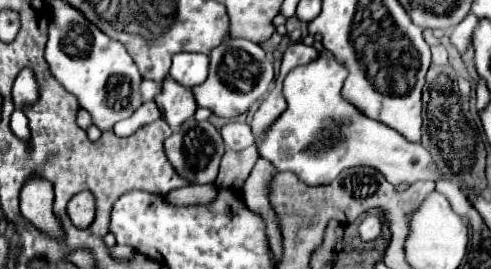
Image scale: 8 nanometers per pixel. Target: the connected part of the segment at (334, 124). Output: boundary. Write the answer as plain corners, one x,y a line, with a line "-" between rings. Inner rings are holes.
328,51
322,53
316,59
316,63
308,63
290,71
290,75
284,79
284,97
286,97
288,107
266,131
258,135
256,139
258,155
270,161
276,171
292,171
306,185
326,185
334,181
340,171
350,169
350,167
374,167
382,175
386,175
386,179
392,185
398,185
402,181
416,183
420,179
436,181
440,177
446,177
432,165
432,159
422,145
406,141
394,129
374,119
366,119
356,107
350,107
350,103
346,103
340,97
344,79
346,79
346,69

